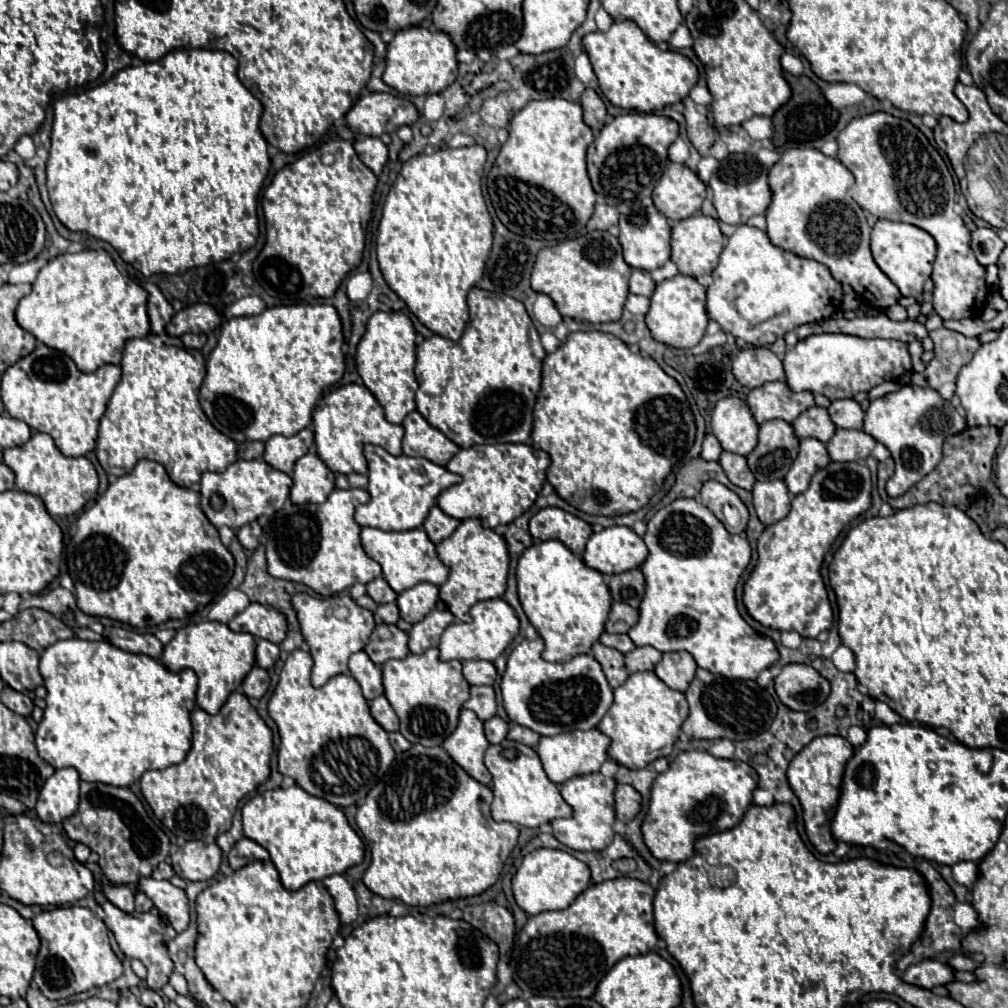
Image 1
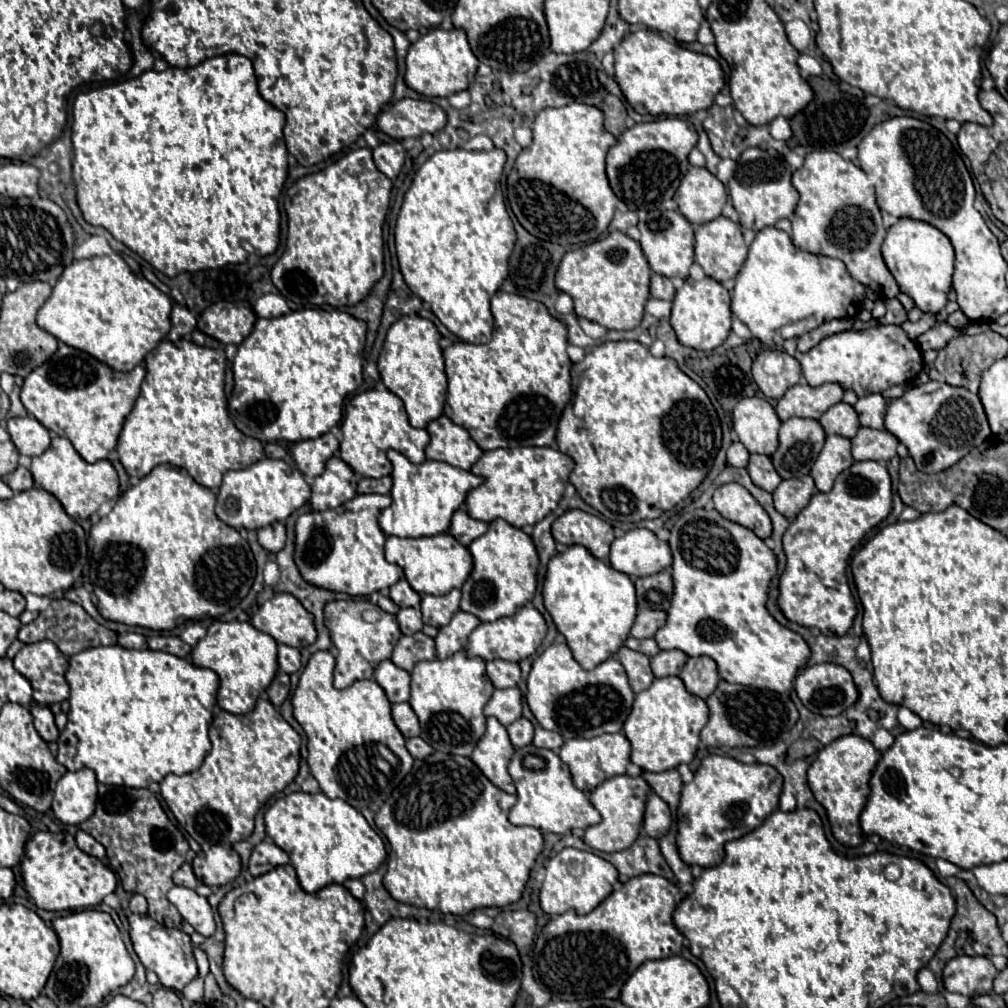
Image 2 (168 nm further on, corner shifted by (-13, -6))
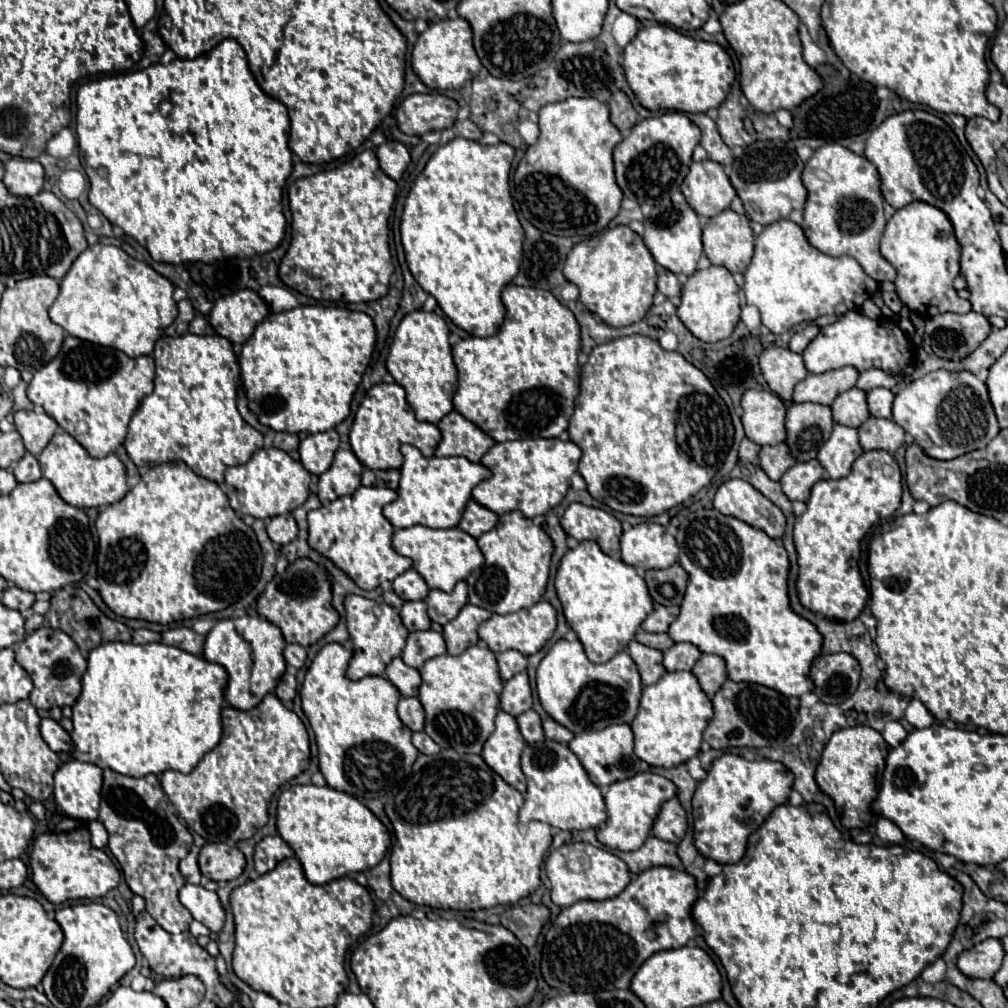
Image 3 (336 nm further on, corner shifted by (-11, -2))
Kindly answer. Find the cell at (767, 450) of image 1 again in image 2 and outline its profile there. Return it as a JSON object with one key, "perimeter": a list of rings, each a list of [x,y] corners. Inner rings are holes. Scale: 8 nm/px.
{"perimeter":[[[787,419],[779,431],[779,449],[771,455],[779,475],[783,479],[807,475],[825,445],[825,437],[817,419]]]}

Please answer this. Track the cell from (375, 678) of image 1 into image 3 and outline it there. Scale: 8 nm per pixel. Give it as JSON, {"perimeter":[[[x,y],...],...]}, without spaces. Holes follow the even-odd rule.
{"perimeter":[[[399,657],[393,659],[387,669],[385,669],[385,677],[399,689],[399,693],[403,697],[413,697],[417,695],[417,689],[421,685],[421,675],[417,669],[407,667]]]}

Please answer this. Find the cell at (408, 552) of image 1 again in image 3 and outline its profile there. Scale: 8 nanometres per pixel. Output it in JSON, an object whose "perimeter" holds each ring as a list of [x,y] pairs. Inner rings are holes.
{"perimeter":[[[423,525],[399,529],[393,533],[393,549],[409,557],[413,561],[413,569],[425,579],[431,589],[441,589],[445,593],[453,591],[457,581],[463,581],[473,569],[483,563],[483,555],[477,547],[477,541],[461,531],[459,527],[453,529],[429,529]]]}

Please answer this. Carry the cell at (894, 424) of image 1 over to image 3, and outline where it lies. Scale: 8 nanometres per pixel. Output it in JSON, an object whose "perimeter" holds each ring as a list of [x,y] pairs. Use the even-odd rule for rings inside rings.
{"perimeter":[[[937,369],[937,371],[931,371],[931,373],[911,381],[911,383],[907,383],[895,395],[893,421],[915,439],[915,443],[923,449],[925,455],[929,455],[933,459],[941,459],[941,461],[955,459],[955,457],[965,455],[965,453],[975,451],[975,449],[983,449],[999,433],[999,425],[997,425],[993,407],[991,407],[989,397],[987,397],[987,387],[983,381],[979,381],[969,371],[953,373],[953,371]]]}

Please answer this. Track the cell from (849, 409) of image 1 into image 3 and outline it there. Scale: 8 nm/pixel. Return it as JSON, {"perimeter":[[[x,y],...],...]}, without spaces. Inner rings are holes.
{"perimeter":[[[875,387],[875,389],[869,389],[867,391],[869,415],[891,419],[891,403],[893,403],[893,393],[889,389]]]}

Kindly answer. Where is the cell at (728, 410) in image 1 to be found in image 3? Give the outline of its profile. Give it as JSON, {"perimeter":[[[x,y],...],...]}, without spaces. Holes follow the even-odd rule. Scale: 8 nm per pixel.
{"perimeter":[[[745,391],[741,397],[745,437],[757,445],[779,445],[785,441],[785,405],[771,391]]]}

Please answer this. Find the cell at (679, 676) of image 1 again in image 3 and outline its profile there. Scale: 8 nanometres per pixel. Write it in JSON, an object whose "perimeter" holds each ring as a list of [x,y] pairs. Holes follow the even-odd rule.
{"perimeter":[[[703,653],[701,659],[693,665],[691,673],[697,677],[701,689],[713,697],[719,687],[723,685],[723,681],[727,679],[727,671],[725,671],[725,661],[719,655],[711,655],[711,653]]]}

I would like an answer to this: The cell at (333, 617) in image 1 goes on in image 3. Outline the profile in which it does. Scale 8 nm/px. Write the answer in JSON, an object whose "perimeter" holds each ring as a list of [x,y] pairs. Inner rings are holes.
{"perimeter":[[[347,595],[345,597],[345,619],[347,619],[347,631],[353,641],[353,657],[347,667],[347,679],[359,681],[367,675],[383,675],[385,665],[399,657],[405,641],[407,641],[407,629],[401,623],[399,613],[385,603],[378,603],[359,595]]]}

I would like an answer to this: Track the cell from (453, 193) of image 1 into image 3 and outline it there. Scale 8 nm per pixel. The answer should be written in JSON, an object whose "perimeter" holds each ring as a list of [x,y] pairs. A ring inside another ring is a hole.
{"perimeter":[[[455,137],[451,141],[447,141],[443,147],[439,147],[431,159],[427,161],[425,169],[417,175],[407,201],[405,201],[405,209],[401,215],[401,243],[405,249],[405,259],[407,259],[407,267],[411,271],[411,275],[415,277],[415,281],[421,285],[421,289],[429,295],[433,295],[441,307],[441,311],[463,331],[467,331],[469,335],[475,337],[491,337],[497,333],[499,325],[503,323],[503,315],[505,315],[505,307],[501,303],[501,289],[505,285],[509,285],[509,281],[517,275],[519,271],[519,261],[521,261],[521,251],[523,251],[523,239],[525,233],[521,229],[521,223],[517,219],[517,213],[513,209],[513,201],[511,201],[511,193],[509,193],[509,171],[511,171],[511,161],[515,157],[515,149],[507,143],[497,143],[497,145],[481,145],[477,141],[469,141],[463,137]]]}

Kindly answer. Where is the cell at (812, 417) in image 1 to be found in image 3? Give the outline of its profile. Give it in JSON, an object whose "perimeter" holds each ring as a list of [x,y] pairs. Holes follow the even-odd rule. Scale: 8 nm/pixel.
{"perimeter":[[[853,387],[845,393],[841,393],[833,405],[831,405],[831,413],[833,413],[833,421],[845,427],[859,427],[867,417],[867,403],[865,403],[865,391]]]}

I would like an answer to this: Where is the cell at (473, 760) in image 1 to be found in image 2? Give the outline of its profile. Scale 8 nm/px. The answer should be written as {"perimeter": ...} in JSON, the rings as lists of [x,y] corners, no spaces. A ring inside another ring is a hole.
{"perimeter":[[[489,717],[487,731],[483,739],[477,743],[471,759],[491,783],[495,783],[499,789],[511,795],[515,793],[515,785],[507,771],[507,765],[513,753],[515,753],[515,747],[511,745],[507,729],[495,717]]]}

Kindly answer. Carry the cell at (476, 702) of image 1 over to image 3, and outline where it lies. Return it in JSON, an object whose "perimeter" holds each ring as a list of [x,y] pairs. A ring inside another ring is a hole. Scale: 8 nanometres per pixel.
{"perimeter":[[[517,673],[513,675],[513,679],[505,681],[503,691],[499,695],[499,709],[503,709],[505,713],[517,717],[523,711],[531,709],[531,687],[529,687],[529,679],[527,673]]]}

